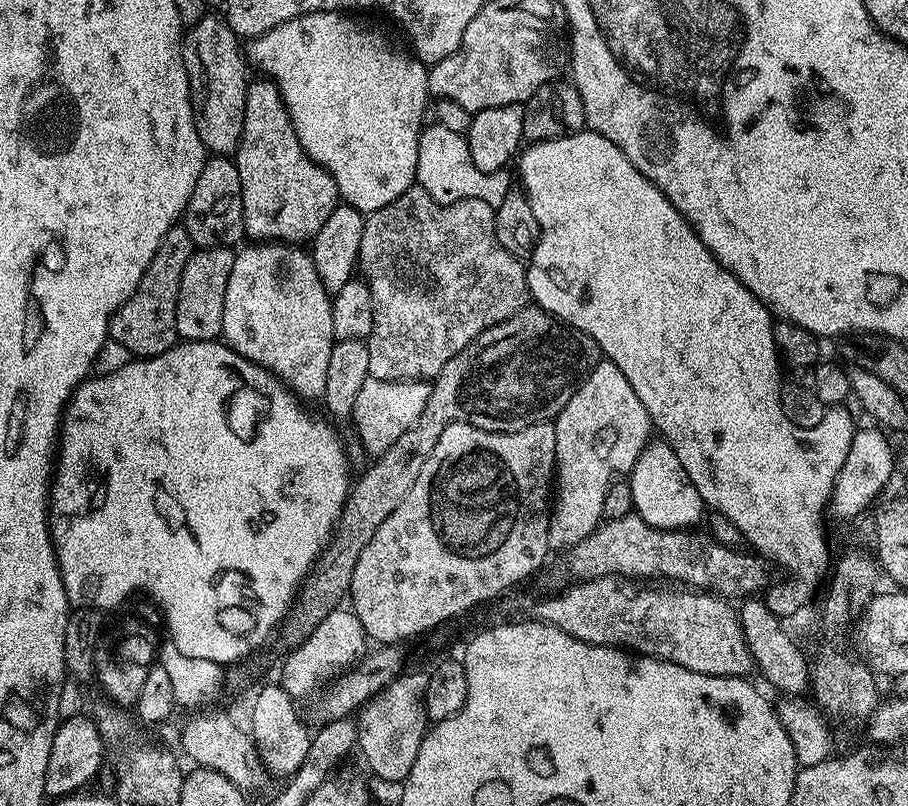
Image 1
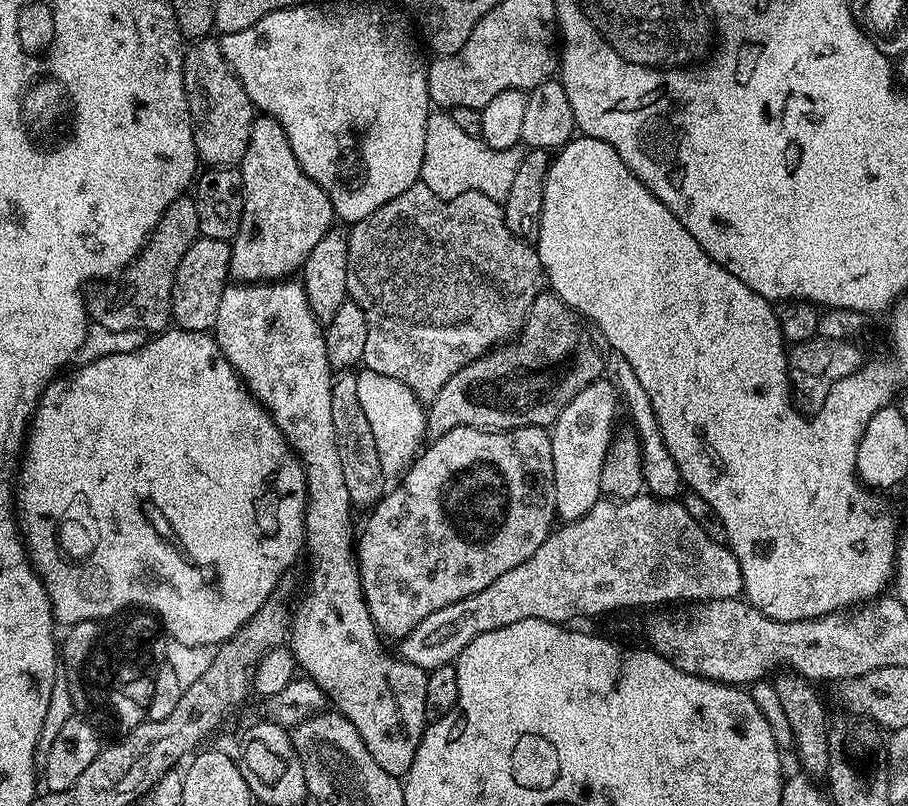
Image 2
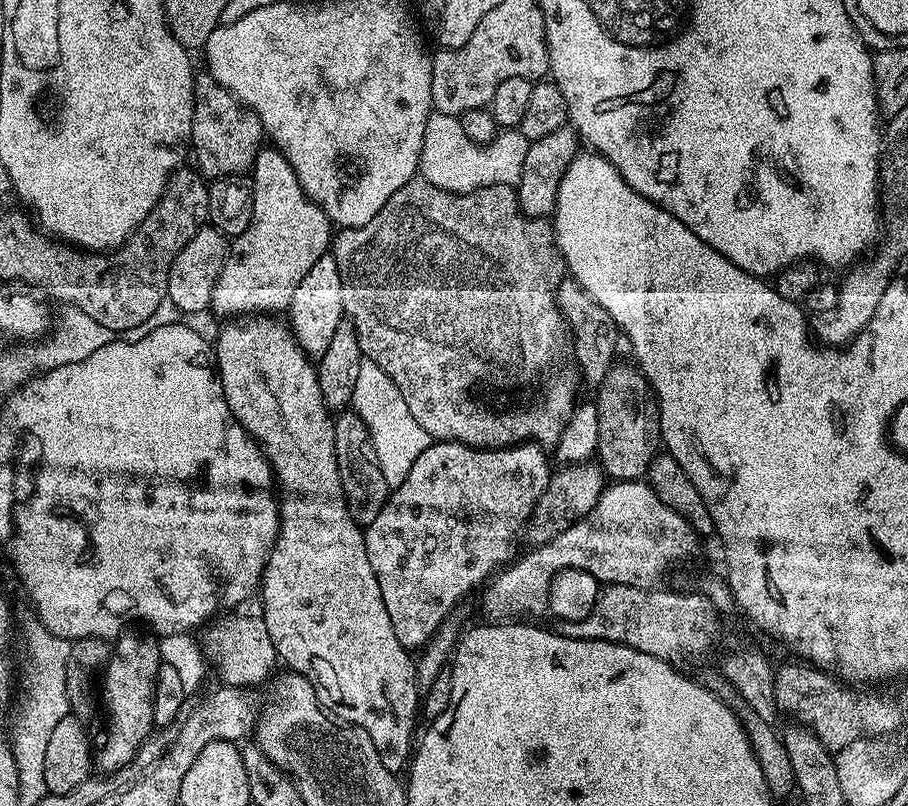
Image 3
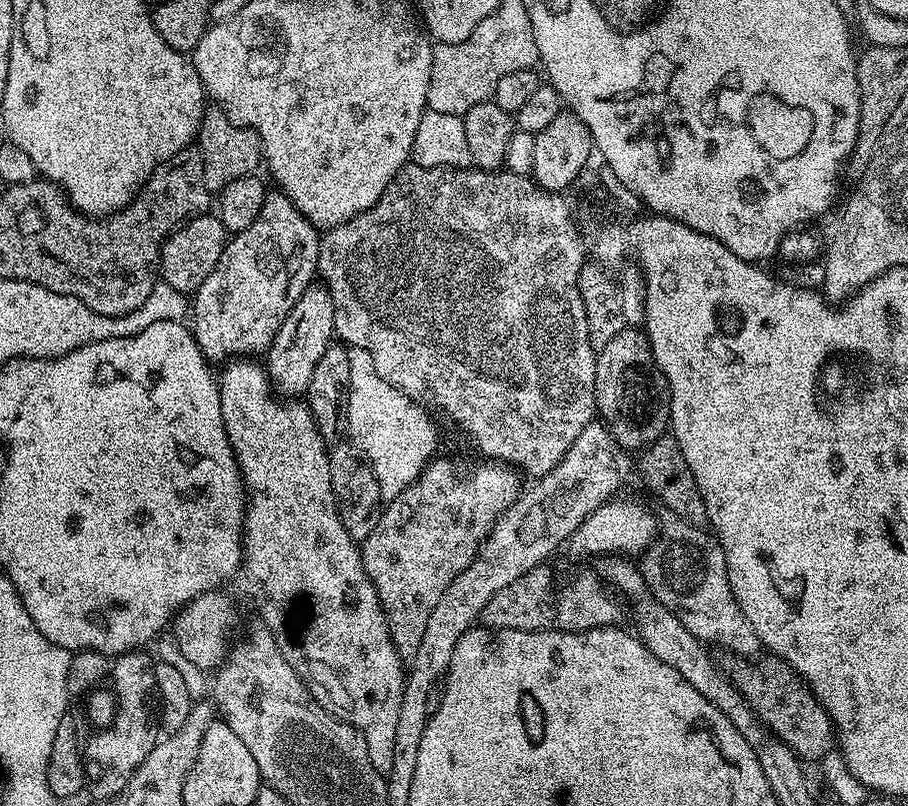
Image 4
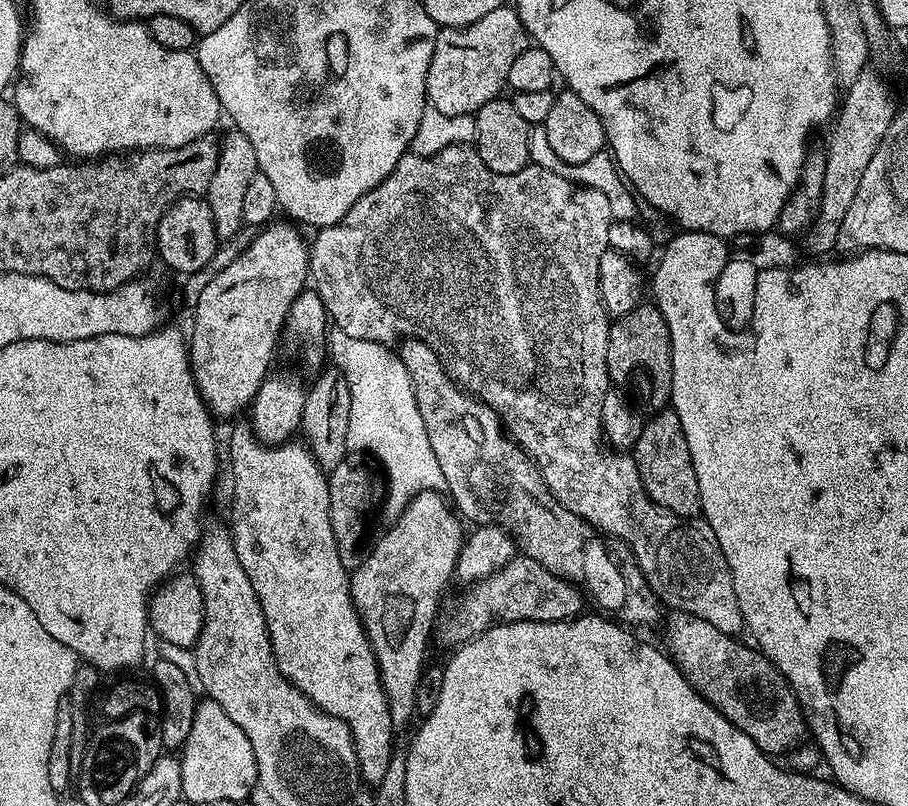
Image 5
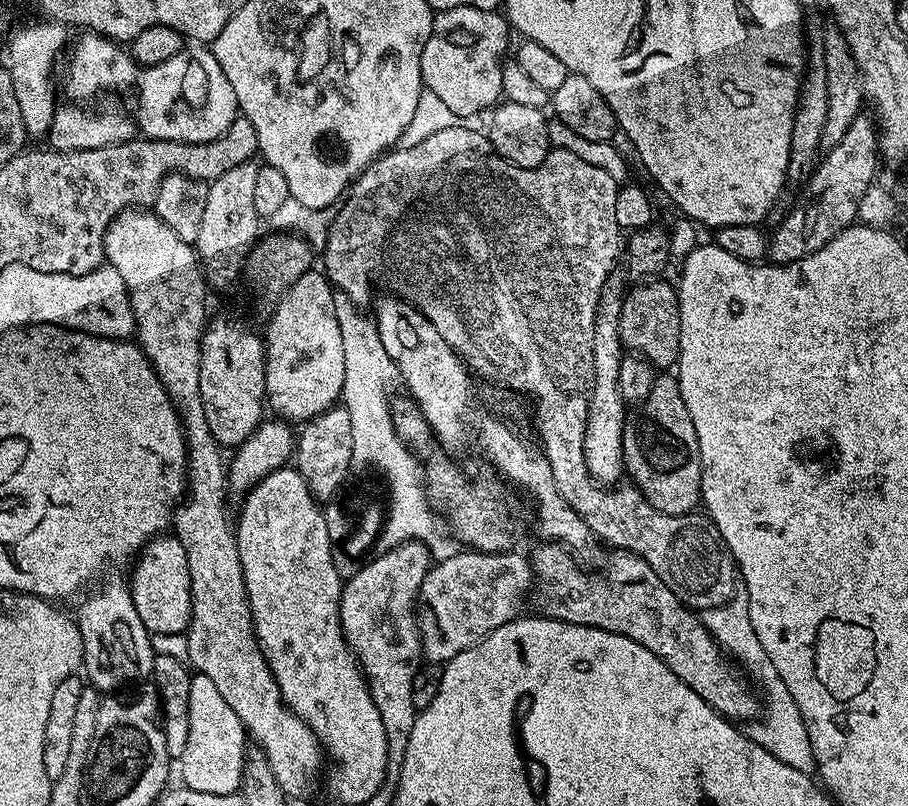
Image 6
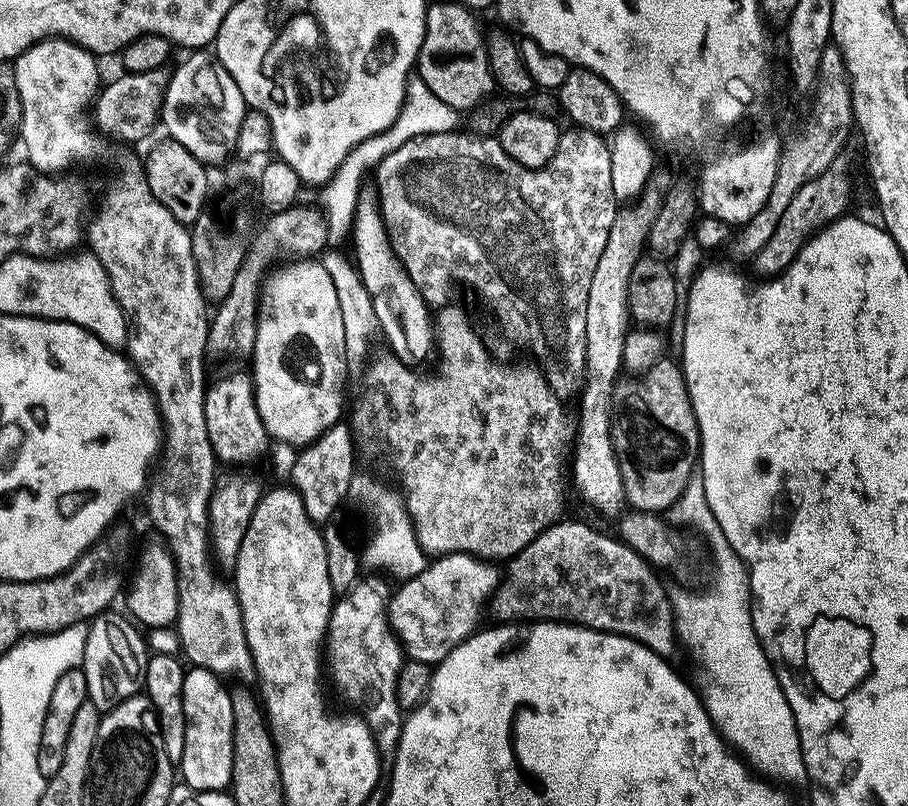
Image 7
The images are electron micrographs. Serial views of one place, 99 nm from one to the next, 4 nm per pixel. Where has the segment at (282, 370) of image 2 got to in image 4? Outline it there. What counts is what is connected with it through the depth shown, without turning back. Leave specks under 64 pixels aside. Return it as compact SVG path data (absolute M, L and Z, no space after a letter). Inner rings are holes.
M237 358L223 365L224 373L219 373L220 401L222 402L222 426L226 426L226 438L230 438L230 446L236 455L240 472L244 475L246 489L246 511L244 514L244 558L242 561L242 576L248 579L248 588L254 599L260 603L260 616L263 627L274 634L282 654L286 654L286 662L298 670L298 674L308 683L308 689L322 707L327 708L332 715L354 724L366 738L366 746L370 750L370 762L374 762L374 770L387 774L390 766L394 766L394 734L398 731L398 712L402 710L402 690L406 675L406 664L392 640L392 632L388 628L388 616L380 605L378 594L370 582L360 557L357 541L347 532L346 526L340 521L339 506L334 498L334 486L330 482L330 451L322 434L312 417L312 411L307 403L296 398L281 398L274 391L268 370L263 363L252 358Z

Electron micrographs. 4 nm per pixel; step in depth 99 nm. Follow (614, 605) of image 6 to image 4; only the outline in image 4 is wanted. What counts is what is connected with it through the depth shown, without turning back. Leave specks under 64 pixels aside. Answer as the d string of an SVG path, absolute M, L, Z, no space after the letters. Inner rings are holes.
M771 654L765 660L757 659L751 668L749 661L737 659L736 665L730 668L732 685L750 702L754 714L771 730L801 761L819 762L827 752L833 751L836 744L836 729L828 711L818 702L816 695L808 688L804 680L785 660Z

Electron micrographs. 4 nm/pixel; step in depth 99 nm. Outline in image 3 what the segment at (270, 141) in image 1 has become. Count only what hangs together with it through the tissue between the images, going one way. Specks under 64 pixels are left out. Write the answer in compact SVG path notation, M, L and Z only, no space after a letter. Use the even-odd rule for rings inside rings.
M264 146L250 169L254 210L250 226L229 243L222 274L214 282L211 311L223 318L284 314L302 278L329 251L334 225L302 190L290 162L274 147Z

